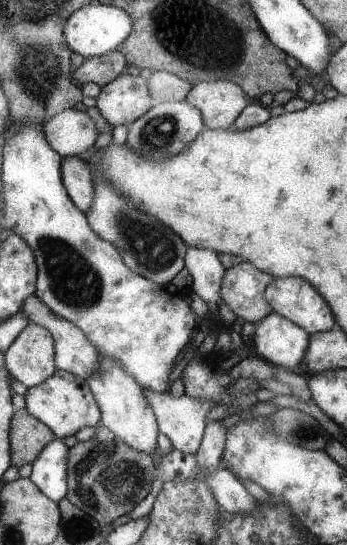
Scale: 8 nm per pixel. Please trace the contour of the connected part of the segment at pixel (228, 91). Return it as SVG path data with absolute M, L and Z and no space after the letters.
M232 81L197 82L184 99L201 112L204 127L230 129L247 105L247 94Z

